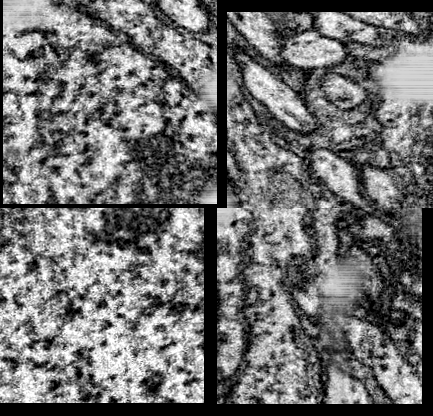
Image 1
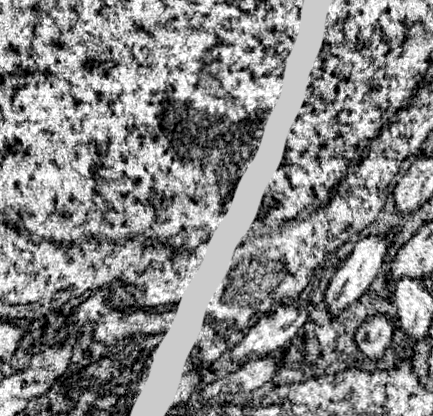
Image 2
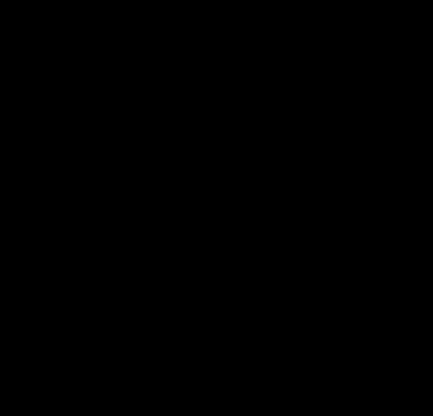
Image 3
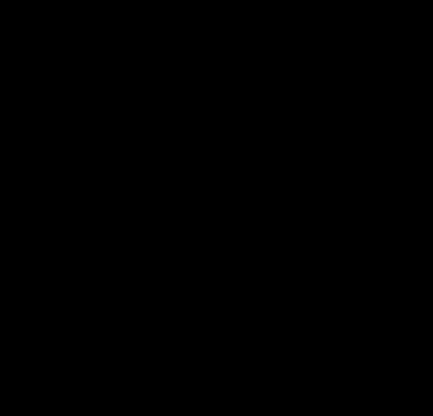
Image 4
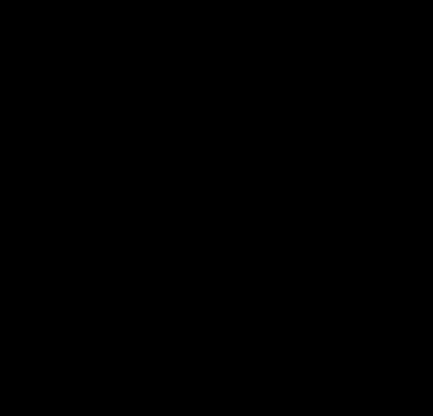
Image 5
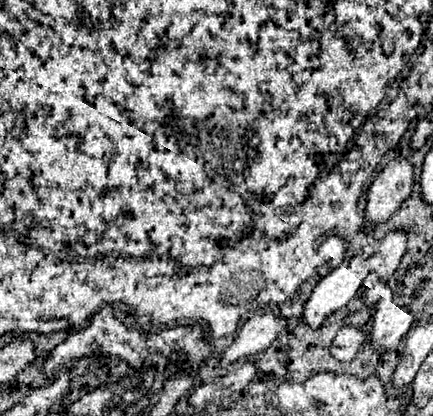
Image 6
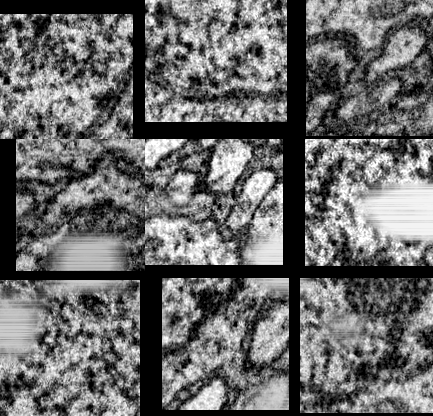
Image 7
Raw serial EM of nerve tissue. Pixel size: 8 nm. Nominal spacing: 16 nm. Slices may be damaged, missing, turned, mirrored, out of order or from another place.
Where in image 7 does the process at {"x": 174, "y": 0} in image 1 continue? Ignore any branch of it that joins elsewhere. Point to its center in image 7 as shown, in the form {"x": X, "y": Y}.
{"x": 275, "y": 331}

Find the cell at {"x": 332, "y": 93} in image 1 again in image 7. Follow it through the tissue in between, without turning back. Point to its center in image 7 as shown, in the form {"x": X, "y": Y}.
{"x": 181, "y": 189}

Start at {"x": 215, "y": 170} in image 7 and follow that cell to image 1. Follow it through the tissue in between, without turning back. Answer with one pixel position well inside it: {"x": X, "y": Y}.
{"x": 307, "y": 50}

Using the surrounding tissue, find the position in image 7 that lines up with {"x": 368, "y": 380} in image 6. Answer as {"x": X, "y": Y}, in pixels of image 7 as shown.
{"x": 205, "y": 221}

